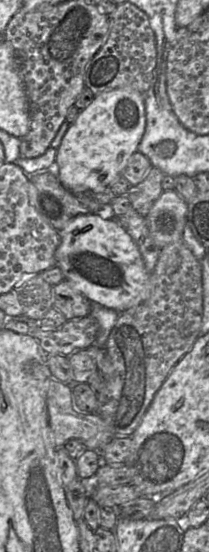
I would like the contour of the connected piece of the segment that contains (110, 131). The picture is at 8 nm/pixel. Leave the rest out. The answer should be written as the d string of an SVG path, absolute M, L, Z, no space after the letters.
M113 89L94 96L88 107L69 125L57 148L58 179L69 191L110 187L122 174L145 131L144 95L132 89Z

